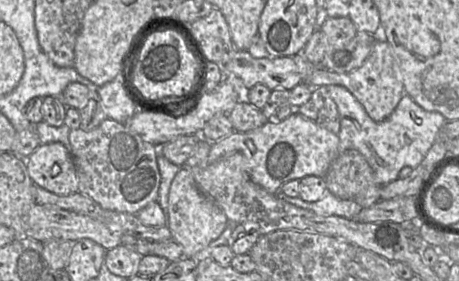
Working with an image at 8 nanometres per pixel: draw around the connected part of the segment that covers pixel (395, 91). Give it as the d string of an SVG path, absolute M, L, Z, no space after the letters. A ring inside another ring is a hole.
M381 33L377 36L371 54L359 68L349 73L337 73L319 66L302 83L307 83L312 88L329 85L343 86L362 104L373 121L384 121L393 113L404 95L404 85L398 75L398 62L394 57L392 47L380 36Z

